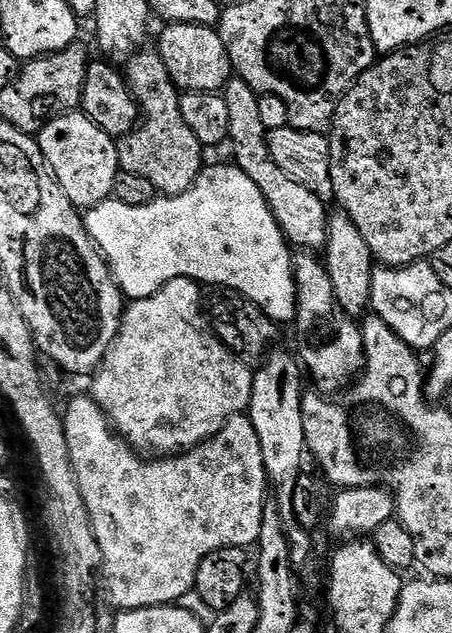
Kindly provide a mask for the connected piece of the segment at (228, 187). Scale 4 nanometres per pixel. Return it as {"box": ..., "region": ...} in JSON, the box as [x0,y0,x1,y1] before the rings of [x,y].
{"box":[84,163,296,322],"region":[[[236,163],[228,164],[202,168],[192,187],[178,197],[161,195],[143,207],[131,207],[116,199],[99,203],[84,214],[89,237],[109,265],[109,274],[129,301],[147,299],[171,279],[186,277],[205,287],[234,289],[258,305],[272,321],[296,322],[294,250],[285,240],[279,223],[275,223],[275,215],[271,215],[263,191],[255,187],[255,179],[250,179]]]}

